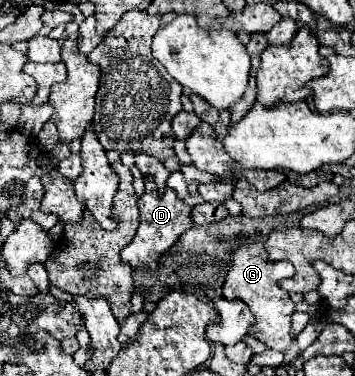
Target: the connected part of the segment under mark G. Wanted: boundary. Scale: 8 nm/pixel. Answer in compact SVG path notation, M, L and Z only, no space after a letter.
M247 243L233 247L229 251L229 267L227 267L227 277L223 283L223 295L227 299L239 297L245 301L255 317L255 323L251 325L251 335L255 335L259 341L263 341L267 347L275 351L285 351L291 343L291 315L295 311L293 301L289 299L289 293L283 291L277 281L287 279L295 273L293 265L289 261L269 261L267 251L263 243Z

